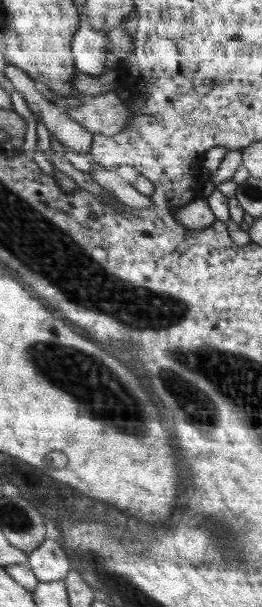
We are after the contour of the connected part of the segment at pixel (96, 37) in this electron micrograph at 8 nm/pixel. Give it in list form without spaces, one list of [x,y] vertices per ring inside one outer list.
[[[86,21],[80,24],[72,40],[76,71],[91,76],[99,76],[105,71],[106,53],[112,48],[106,34],[107,31],[95,30]]]

